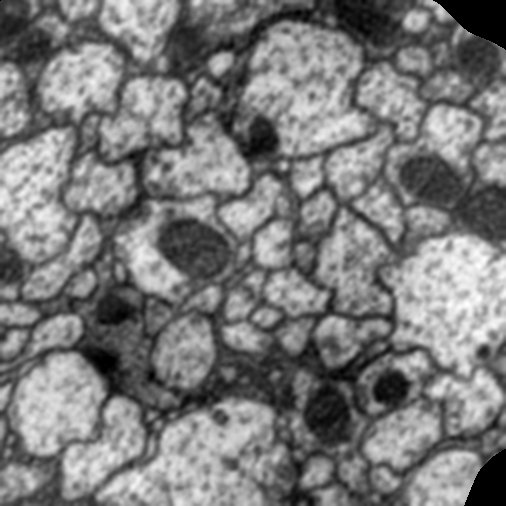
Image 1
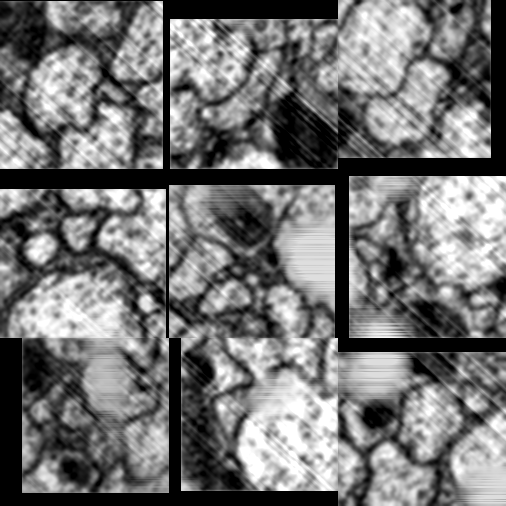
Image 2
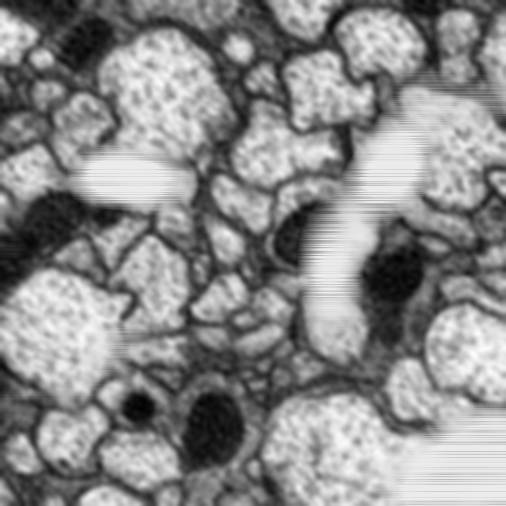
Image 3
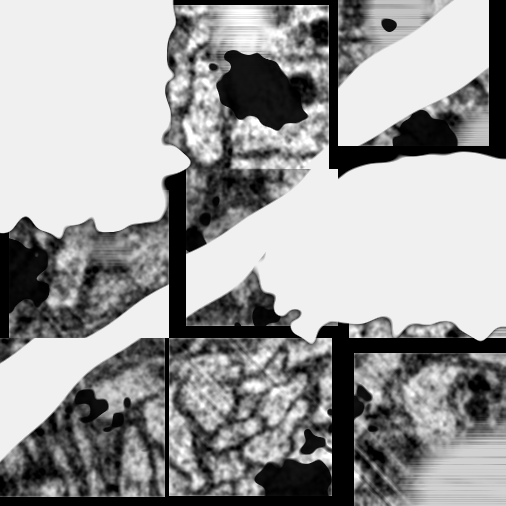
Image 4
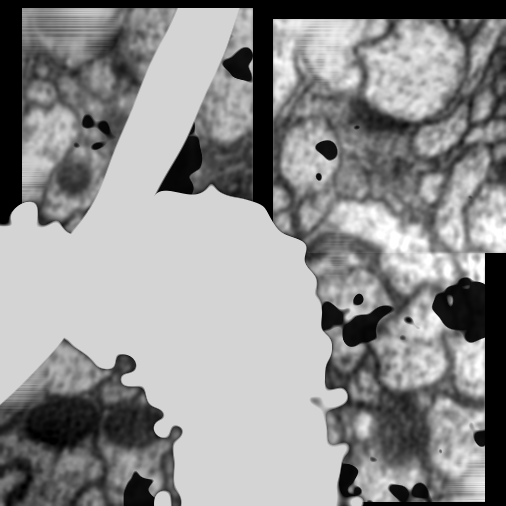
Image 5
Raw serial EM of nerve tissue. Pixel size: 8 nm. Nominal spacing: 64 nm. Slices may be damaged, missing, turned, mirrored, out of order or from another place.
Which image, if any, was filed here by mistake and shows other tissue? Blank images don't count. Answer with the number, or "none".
4

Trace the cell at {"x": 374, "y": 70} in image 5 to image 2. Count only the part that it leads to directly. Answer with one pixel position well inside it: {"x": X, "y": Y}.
{"x": 370, "y": 52}

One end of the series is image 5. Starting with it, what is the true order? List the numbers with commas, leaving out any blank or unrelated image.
5, 1, 3, 2

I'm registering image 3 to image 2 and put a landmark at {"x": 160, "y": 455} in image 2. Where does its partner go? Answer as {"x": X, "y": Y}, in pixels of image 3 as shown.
{"x": 20, "y": 183}

